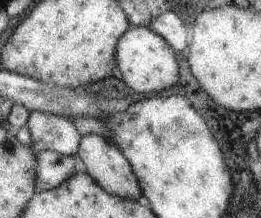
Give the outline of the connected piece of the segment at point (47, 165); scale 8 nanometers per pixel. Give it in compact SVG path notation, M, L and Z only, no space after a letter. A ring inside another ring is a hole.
M51 150L36 154L36 191L52 190L65 184L75 172L73 156L64 156Z

